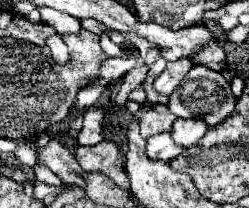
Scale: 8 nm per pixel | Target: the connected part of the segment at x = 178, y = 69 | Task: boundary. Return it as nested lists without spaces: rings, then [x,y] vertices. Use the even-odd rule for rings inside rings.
[[[187,59],[175,62],[167,62],[165,70],[155,79],[154,89],[162,95],[169,96],[185,78],[187,72],[192,68]]]

